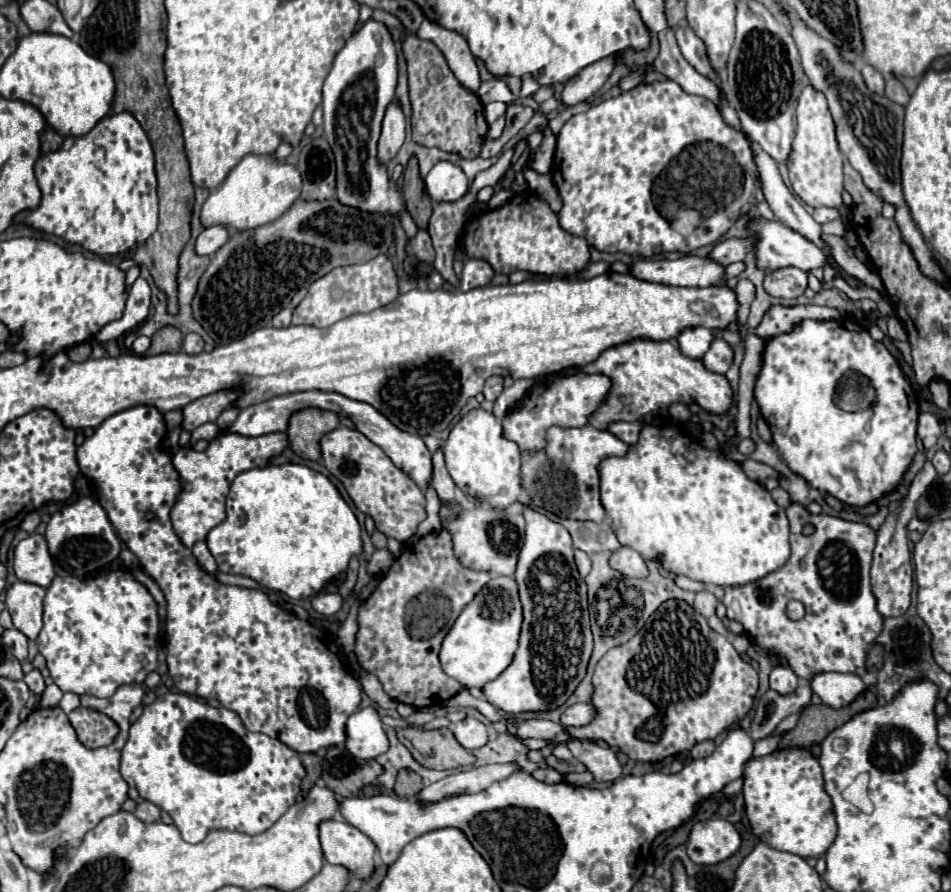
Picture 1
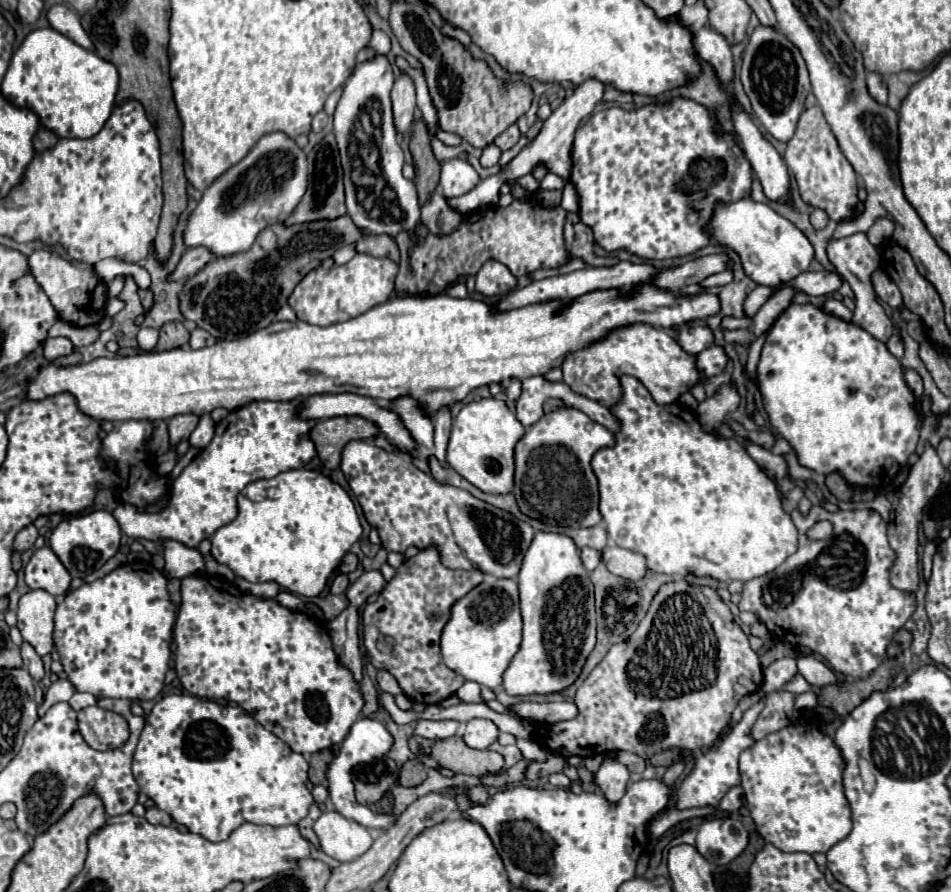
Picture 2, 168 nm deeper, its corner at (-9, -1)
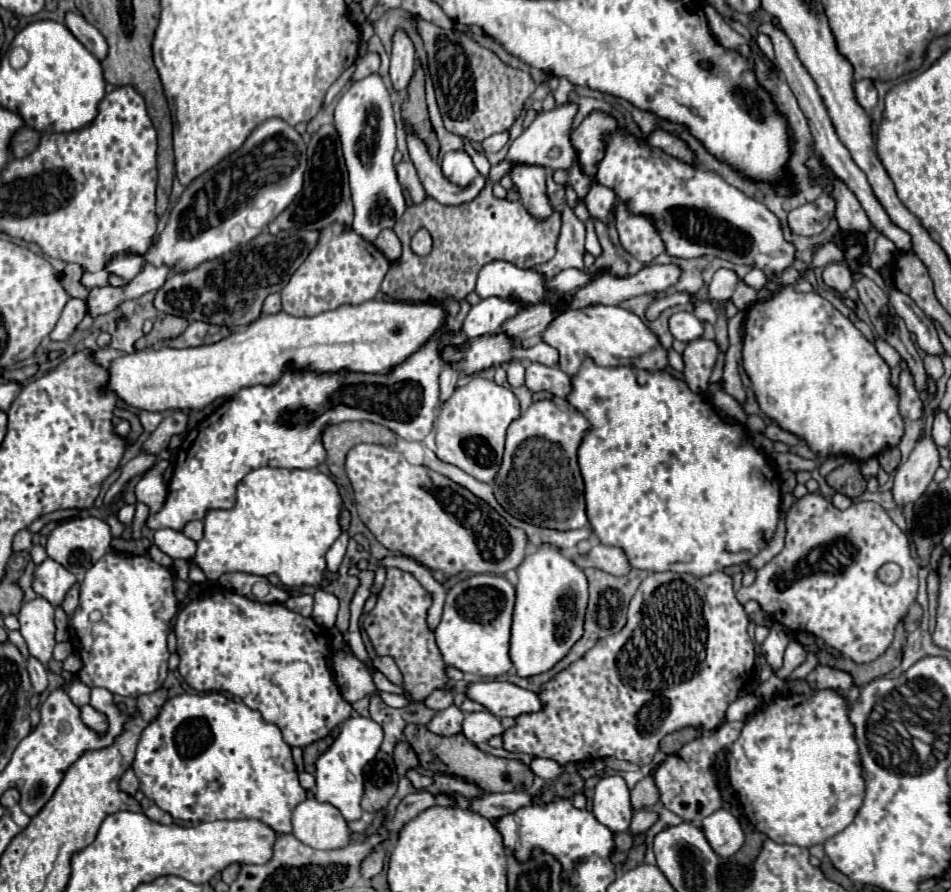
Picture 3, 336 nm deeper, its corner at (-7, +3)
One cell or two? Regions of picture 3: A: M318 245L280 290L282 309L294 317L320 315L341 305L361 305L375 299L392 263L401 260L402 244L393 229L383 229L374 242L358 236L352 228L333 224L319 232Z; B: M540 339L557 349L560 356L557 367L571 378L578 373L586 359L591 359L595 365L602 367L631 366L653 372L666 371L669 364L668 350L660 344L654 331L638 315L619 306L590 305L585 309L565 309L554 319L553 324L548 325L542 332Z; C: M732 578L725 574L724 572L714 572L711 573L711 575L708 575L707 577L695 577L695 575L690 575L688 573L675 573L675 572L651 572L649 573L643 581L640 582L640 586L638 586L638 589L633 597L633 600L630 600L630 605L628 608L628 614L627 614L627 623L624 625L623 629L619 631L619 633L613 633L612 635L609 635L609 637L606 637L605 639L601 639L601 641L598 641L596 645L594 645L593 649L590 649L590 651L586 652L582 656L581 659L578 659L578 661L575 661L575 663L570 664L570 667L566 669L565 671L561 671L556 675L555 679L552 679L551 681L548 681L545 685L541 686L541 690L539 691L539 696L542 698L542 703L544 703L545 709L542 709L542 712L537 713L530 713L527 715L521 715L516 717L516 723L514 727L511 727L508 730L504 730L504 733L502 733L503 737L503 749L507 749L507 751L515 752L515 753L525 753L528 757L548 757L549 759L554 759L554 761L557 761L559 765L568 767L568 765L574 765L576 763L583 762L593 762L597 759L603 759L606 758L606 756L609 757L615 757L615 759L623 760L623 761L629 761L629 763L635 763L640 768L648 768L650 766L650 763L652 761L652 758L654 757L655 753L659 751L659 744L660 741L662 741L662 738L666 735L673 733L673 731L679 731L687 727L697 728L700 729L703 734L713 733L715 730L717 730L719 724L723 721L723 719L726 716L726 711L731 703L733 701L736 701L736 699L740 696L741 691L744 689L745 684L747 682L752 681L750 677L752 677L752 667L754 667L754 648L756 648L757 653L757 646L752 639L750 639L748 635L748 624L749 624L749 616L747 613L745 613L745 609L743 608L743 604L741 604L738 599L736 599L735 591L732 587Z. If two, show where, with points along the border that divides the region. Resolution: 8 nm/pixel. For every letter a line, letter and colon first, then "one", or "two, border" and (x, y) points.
A: two, border (373, 242), (384, 256), (392, 262)
B: one
C: one

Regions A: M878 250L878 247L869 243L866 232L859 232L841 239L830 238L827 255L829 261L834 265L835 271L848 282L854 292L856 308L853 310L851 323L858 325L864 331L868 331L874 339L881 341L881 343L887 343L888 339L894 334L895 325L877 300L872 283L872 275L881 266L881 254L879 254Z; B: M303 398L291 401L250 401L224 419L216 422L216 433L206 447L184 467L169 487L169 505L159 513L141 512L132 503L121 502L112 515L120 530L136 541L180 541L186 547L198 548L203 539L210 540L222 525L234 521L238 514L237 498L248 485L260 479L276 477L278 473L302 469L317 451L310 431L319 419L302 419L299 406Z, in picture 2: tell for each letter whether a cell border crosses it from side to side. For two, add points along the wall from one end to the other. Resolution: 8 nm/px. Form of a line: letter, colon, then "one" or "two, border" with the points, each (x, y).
A: one
B: one

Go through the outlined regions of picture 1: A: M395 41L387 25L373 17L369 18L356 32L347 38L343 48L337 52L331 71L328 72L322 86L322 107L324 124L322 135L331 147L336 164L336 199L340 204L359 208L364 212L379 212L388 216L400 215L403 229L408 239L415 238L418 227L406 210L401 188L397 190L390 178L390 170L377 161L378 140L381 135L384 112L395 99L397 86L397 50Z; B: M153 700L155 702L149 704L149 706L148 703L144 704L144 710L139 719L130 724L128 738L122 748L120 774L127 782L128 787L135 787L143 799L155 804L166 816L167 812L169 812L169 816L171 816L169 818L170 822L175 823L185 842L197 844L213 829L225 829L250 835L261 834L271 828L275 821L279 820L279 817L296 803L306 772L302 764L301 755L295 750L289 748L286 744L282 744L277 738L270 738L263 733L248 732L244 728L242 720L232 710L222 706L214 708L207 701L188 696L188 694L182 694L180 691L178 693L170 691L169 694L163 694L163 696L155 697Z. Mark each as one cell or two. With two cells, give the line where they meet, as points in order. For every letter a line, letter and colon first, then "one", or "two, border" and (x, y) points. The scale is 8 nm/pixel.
A: one
B: one

